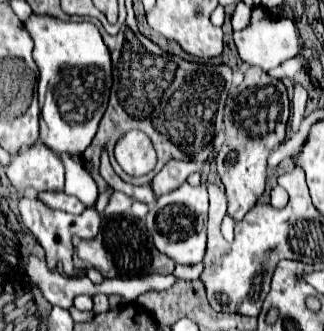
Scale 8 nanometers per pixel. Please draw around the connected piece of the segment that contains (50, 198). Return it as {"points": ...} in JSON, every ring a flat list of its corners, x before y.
{"points":[[39,192,37,198,41,198,41,202,45,202,45,206,53,210,63,210,71,214,81,214,85,210,85,204,79,198,73,198,65,192]]}

